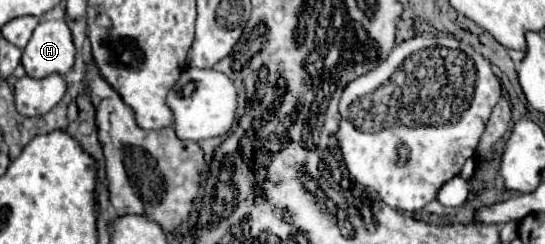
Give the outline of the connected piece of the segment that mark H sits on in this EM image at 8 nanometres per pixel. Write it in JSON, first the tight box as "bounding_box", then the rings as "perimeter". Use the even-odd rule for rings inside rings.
{"bounding_box":[22,19,74,79],"perimeter":[[[42,19],[22,51],[22,65],[32,79],[42,79],[50,73],[64,75],[74,65],[74,55],[68,23],[64,19]]]}

